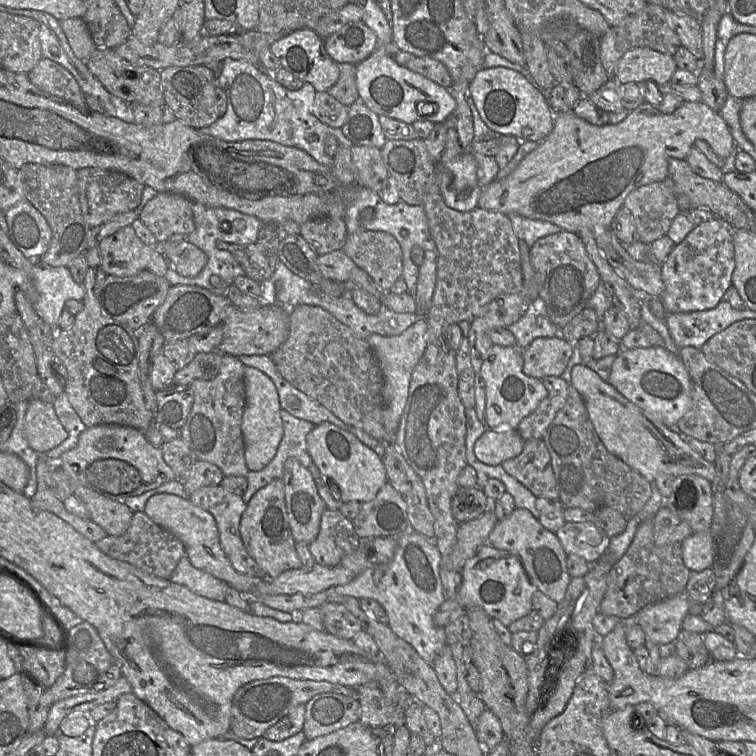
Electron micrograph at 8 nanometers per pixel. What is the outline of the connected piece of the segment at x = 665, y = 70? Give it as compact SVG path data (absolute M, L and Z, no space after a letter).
M647 47L628 50L616 67L616 80L622 85L653 81L656 84L671 82L677 65L673 56Z

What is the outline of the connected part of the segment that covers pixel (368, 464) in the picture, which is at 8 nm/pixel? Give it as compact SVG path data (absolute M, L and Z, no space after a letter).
M332 423L319 424L307 435L307 449L320 473L338 485L341 493L340 501L343 504L352 501L370 502L388 483L382 458L355 435Z

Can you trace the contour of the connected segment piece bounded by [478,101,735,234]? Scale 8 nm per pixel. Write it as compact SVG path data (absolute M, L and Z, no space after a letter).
M703 101L685 102L671 114L644 102L617 124L597 126L578 117L573 111L556 114L552 132L539 146L526 155L505 178L493 180L482 188L478 206L504 215L519 214L526 218L543 220L562 230L577 233L583 229L604 230L611 227L616 213L633 190L664 181L668 176L669 159L686 159L698 139L706 140L715 153L726 159L734 148L734 138L720 112Z

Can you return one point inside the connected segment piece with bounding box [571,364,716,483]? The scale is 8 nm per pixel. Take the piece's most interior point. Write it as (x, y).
(644, 443)

